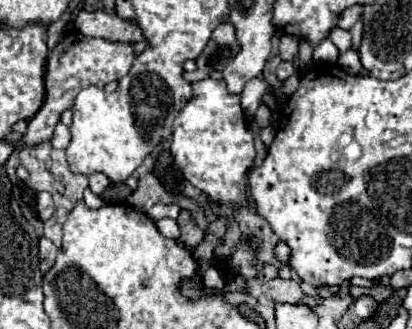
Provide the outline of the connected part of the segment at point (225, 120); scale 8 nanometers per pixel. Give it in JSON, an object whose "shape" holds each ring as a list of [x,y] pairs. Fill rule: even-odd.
{"shape":[[[209,77],[193,83],[193,99],[173,125],[171,153],[185,179],[213,201],[233,207],[247,203],[247,171],[255,159],[255,143],[245,123],[239,95],[229,95],[225,81]]]}

